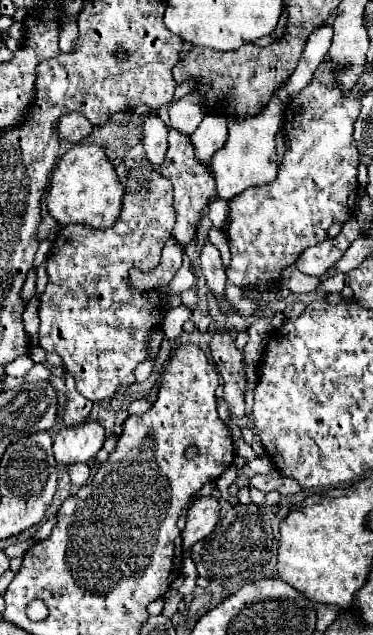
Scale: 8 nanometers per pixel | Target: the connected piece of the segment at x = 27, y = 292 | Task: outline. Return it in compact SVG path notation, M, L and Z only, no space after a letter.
M30 270L28 272L28 278L26 278L26 282L24 282L24 288L22 288L22 300L24 300L24 304L28 304L30 302L30 298L34 296L34 292L36 292L36 272L34 270Z

